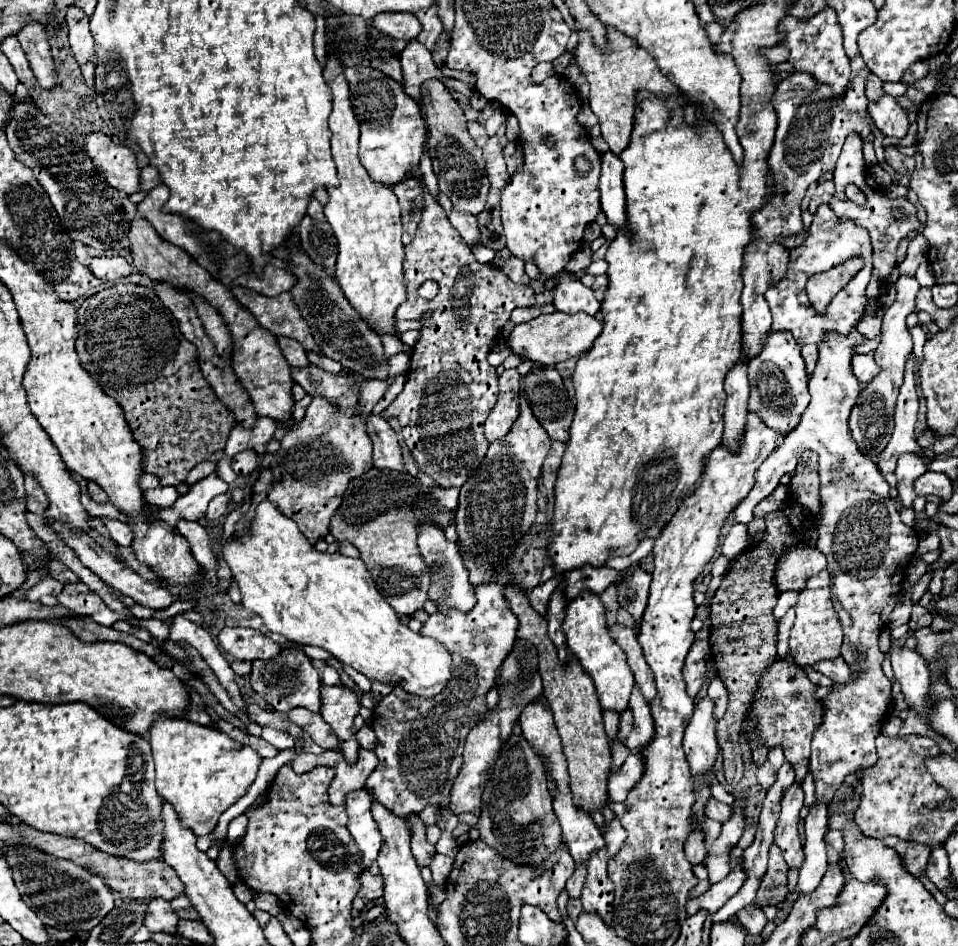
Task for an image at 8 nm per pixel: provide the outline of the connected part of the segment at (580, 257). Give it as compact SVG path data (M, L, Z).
M585 245L585 247L581 247L575 255L573 255L573 259L567 263L567 267L565 267L565 271L569 271L569 273L577 273L577 271L583 271L589 263L591 263L591 255L593 255L593 251Z

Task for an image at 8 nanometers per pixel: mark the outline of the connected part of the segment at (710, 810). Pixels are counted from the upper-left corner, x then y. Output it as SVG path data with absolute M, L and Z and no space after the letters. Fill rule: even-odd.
M711 795L707 799L707 803L705 803L705 815L719 821L719 823L723 823L731 815L731 805L725 805L725 803L717 801L717 799L713 799L713 795Z

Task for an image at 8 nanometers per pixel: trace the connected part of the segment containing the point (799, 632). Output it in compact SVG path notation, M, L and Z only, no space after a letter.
M823 569L817 575L807 577L805 589L801 589L801 593L799 593L799 603L795 607L797 619L791 629L791 639L789 639L791 655L799 665L813 665L813 663L817 663L817 659L835 659L839 655L843 631L841 631L839 617L831 603L829 585L831 585L829 571Z

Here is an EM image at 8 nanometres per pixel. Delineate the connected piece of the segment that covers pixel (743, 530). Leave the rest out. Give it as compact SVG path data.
M733 525L731 531L729 531L729 535L723 539L721 553L733 561L733 559L737 559L743 551L747 551L747 547L749 547L747 525Z

